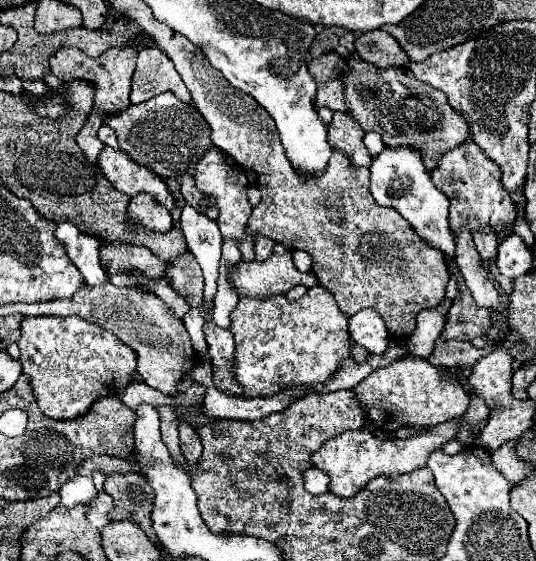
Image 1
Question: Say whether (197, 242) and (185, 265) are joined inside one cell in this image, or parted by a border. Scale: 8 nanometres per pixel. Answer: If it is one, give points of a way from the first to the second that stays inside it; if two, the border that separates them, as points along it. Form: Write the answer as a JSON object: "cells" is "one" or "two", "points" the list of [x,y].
{"cells":"two","points":[[187,249],[194,255],[194,258],[198,261],[198,264],[200,265],[200,268],[203,272],[205,282],[204,301]]}

